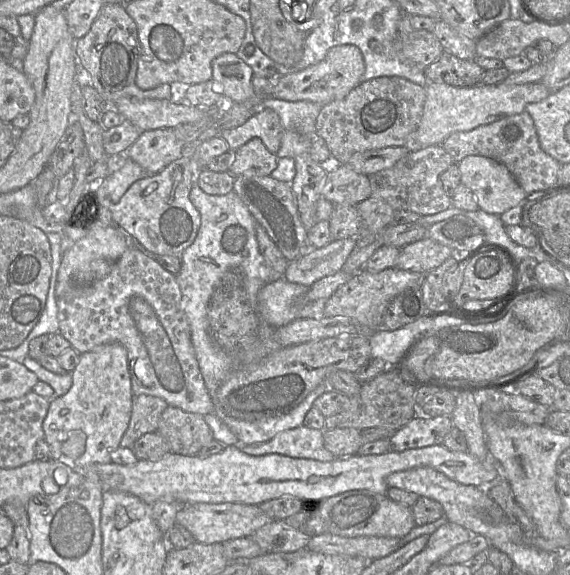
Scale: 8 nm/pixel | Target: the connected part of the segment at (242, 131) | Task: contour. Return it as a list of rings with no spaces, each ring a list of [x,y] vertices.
[[[260,108],[242,125],[223,130],[219,136],[228,144],[229,152],[236,151],[251,139],[259,138],[271,153],[277,154],[283,133],[284,127],[277,112]]]

